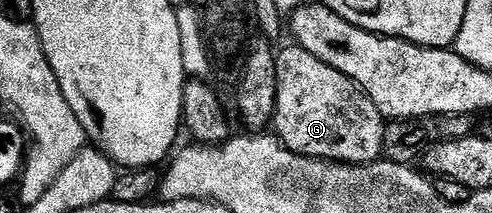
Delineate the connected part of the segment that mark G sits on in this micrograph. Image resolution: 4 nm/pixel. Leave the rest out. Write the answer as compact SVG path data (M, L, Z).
M290 45L287 51L279 50L276 61L278 104L274 110L273 130L289 151L307 155L310 159L328 159L332 163L365 165L383 158L382 146L386 123L372 101L344 73L336 73L332 65L312 57L304 48Z

